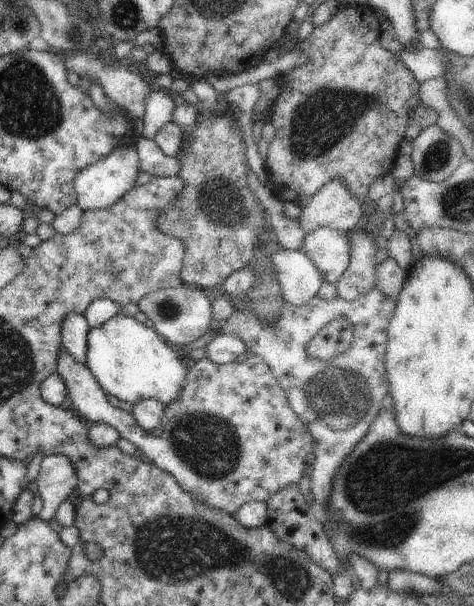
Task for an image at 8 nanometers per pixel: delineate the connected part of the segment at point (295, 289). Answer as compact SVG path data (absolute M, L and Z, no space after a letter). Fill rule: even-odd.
M298 250L272 251L272 265L278 272L278 282L284 299L301 306L317 295L323 277L312 260Z

